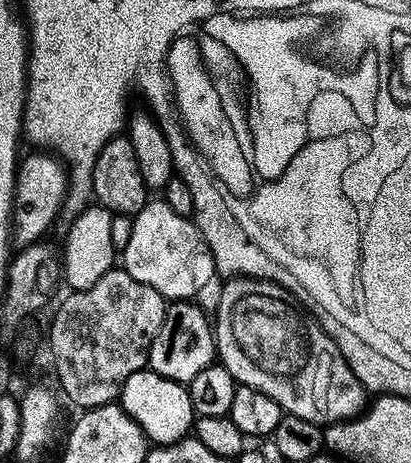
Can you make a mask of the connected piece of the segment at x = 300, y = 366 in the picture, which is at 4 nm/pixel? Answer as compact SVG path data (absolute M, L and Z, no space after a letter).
M236 276L228 279L224 284L227 285L220 290L219 301L215 304L215 316L213 312L215 350L218 363L223 364L225 370L229 370L229 374L233 374L236 385L252 388L253 390L261 390L261 394L269 394L269 398L273 398L273 402L277 402L281 405L286 415L296 416L297 418L309 418L309 422L320 426L338 424L340 420L349 420L351 417L359 415L360 412L368 407L369 393L367 389L364 388L363 383L355 377L353 370L349 370L349 366L345 362L341 350L337 350L333 338L329 338L325 334L323 327L311 317L310 312L308 312L306 308L289 299L288 292L284 290L280 284L273 284L270 280L256 280L250 276Z

